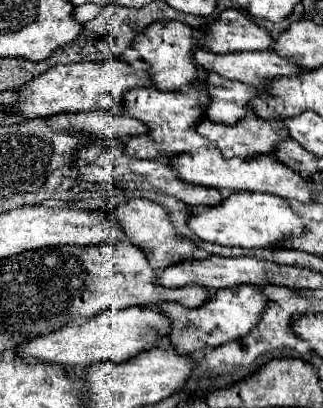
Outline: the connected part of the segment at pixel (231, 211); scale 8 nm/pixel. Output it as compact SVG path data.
M232 192L216 206L200 208L188 218L190 230L204 242L242 248L274 248L276 242L288 234L302 234L300 216L290 210L286 200L262 192Z

